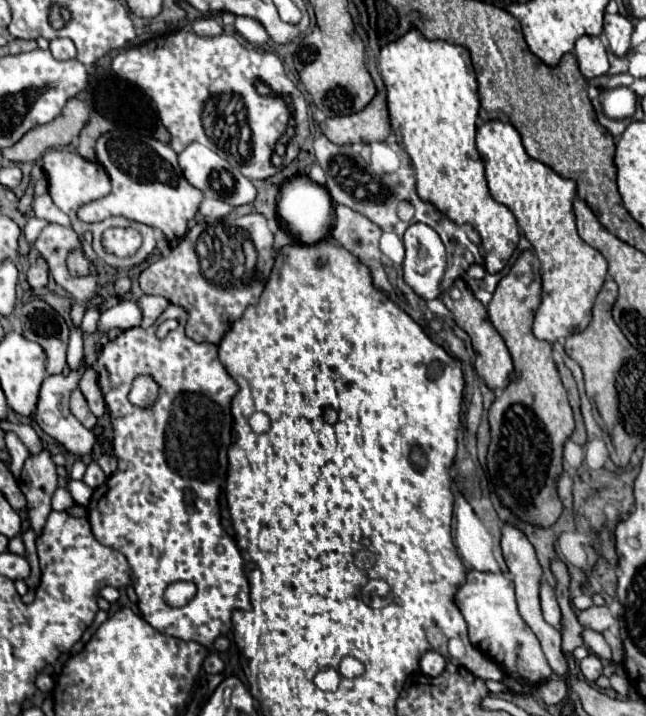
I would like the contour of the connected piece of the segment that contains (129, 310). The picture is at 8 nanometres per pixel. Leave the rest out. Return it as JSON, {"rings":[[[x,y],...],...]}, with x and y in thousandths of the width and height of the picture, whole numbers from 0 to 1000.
{"rings":[[[190,418],[178,429],[156,434],[150,465],[159,468],[159,465],[172,462],[175,457],[203,459],[203,457],[212,457],[215,451],[218,451],[218,434],[215,434],[212,423],[203,418]]]}

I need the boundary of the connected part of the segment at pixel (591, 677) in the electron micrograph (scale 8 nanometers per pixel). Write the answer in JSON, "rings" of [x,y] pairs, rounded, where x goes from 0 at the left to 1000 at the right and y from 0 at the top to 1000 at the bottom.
{"rings":[[[912,912],[912,915],[896,926],[896,932],[899,932],[902,946],[906,946],[912,954],[921,954],[924,946],[933,940],[933,926],[930,926],[930,920],[927,920],[924,915],[918,915],[918,912]]]}

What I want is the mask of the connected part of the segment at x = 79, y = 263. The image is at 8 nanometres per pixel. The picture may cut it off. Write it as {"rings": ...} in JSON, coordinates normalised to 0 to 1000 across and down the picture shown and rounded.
{"rings":[[[110,351],[104,356],[104,376],[113,387],[132,387],[141,378],[141,365],[135,365],[135,356],[128,351]]]}

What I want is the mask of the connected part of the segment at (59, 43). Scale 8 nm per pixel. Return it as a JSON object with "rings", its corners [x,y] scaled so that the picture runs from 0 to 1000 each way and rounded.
{"rings":[[[82,54],[79,74],[85,82],[113,82],[119,77],[119,68],[116,68],[113,57],[107,57],[107,54]]]}

